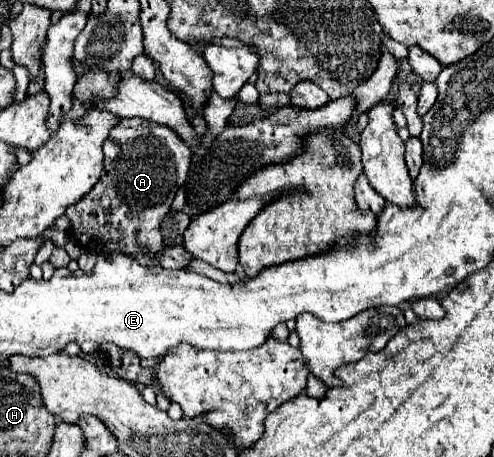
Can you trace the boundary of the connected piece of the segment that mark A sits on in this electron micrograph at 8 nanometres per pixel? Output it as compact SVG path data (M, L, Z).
M140 117L128 121L120 119L116 129L112 129L110 137L104 143L104 175L82 197L82 201L66 209L66 215L70 219L70 229L78 245L90 253L124 253L126 257L138 261L144 267L158 267L160 265L158 259L148 257L144 251L150 251L152 255L162 253L164 243L160 235L160 223L170 211L176 191L186 181L190 163L192 163L192 151L168 127L156 125L152 121L144 121Z

